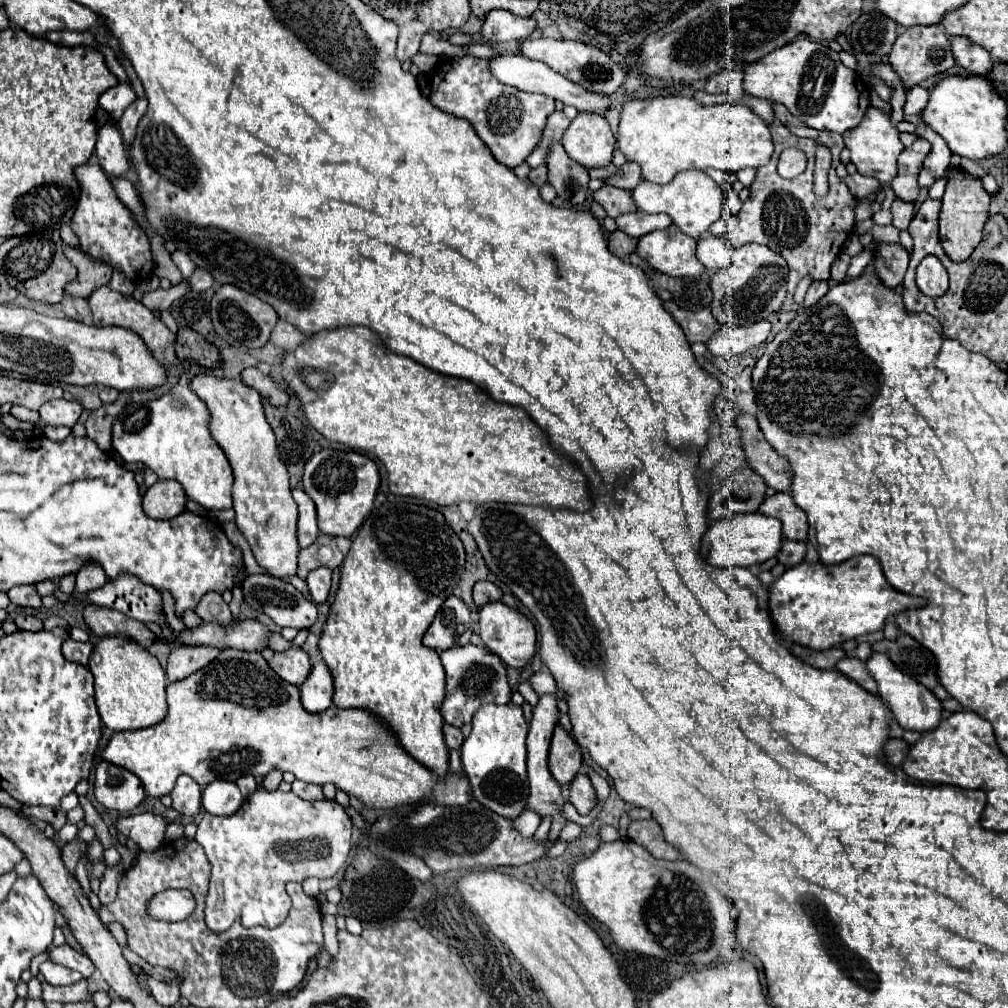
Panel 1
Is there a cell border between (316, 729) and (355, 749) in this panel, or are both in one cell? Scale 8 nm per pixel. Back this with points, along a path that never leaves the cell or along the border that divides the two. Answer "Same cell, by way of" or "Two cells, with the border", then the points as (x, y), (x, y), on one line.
Same cell, by way of (340, 735)

